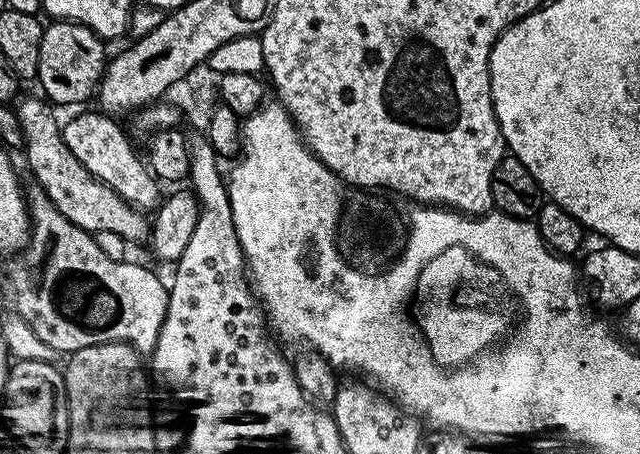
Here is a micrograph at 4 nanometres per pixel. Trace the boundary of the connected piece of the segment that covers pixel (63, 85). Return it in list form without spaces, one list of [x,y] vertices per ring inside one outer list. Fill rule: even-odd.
[[[54,19],[49,23],[51,25],[47,24],[43,28],[40,39],[40,67],[36,81],[42,84],[41,92],[55,106],[78,105],[89,97],[91,100],[108,64],[107,42],[75,21]]]

